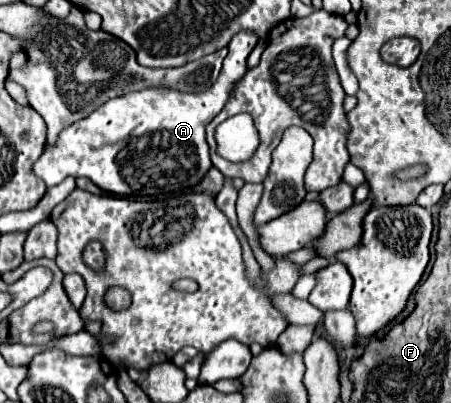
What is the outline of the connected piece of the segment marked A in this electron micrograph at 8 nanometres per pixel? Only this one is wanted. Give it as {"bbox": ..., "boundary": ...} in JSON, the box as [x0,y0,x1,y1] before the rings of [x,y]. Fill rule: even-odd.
{"bbox":[33,30,259,198],"boundary":[[[241,30],[241,34],[233,36],[233,40],[228,45],[228,55],[223,61],[219,80],[209,90],[181,92],[169,86],[153,86],[153,88],[129,92],[125,96],[117,96],[105,102],[87,118],[77,120],[73,126],[67,126],[57,136],[57,142],[53,146],[45,146],[41,158],[33,166],[33,172],[39,178],[43,178],[47,186],[55,186],[63,182],[67,176],[73,176],[73,178],[85,176],[91,182],[95,182],[101,190],[117,196],[163,198],[169,194],[185,194],[185,190],[191,190],[211,168],[209,144],[205,140],[205,126],[221,112],[221,108],[229,100],[229,92],[233,90],[233,84],[245,74],[247,56],[255,48],[257,40],[259,36],[249,34],[249,30]]]}

